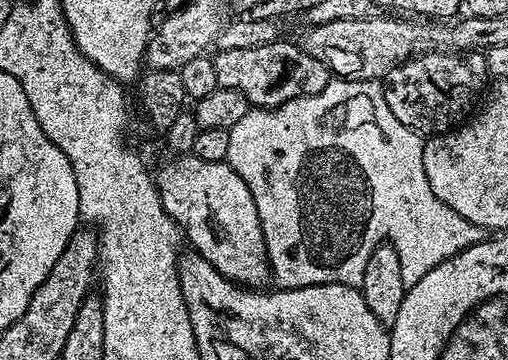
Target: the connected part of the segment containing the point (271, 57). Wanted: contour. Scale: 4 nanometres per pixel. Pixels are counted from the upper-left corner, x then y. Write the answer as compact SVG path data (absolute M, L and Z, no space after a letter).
M286 39L265 43L265 47L218 51L213 60L217 67L219 88L241 91L248 106L261 109L275 109L298 97L317 95L317 91L325 91L333 79L331 70L325 67L325 63L321 63L321 59L313 59L313 55L304 51L302 44L295 42L294 45Z

